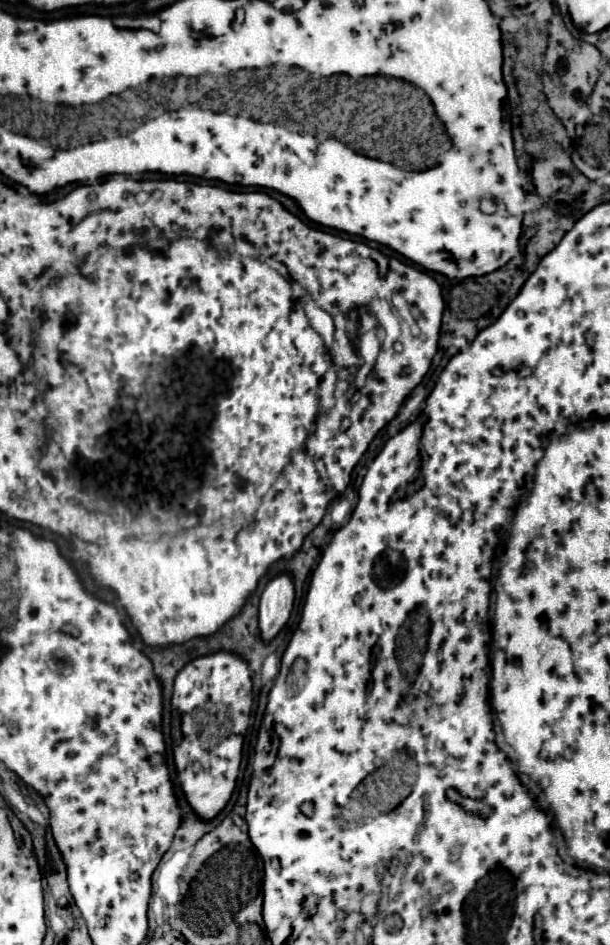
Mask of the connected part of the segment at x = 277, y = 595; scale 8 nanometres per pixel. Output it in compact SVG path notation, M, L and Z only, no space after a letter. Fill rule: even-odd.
M279 575L263 589L259 601L259 631L265 643L269 643L289 621L293 599L295 591L291 575Z

